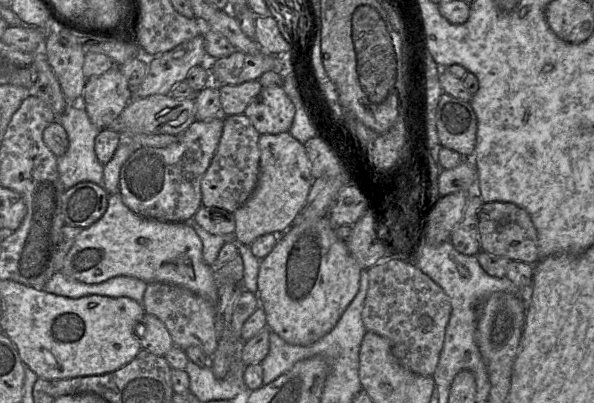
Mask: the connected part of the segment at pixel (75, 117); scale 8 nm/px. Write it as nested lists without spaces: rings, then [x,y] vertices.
[[[68,103],[64,113],[57,120],[66,130],[69,147],[63,156],[57,158],[59,178],[66,190],[81,183],[92,182],[103,187],[104,165],[95,153],[95,139],[100,130],[91,122],[87,112],[79,104]]]

